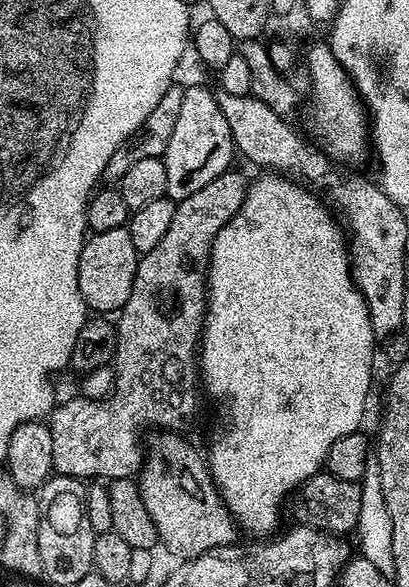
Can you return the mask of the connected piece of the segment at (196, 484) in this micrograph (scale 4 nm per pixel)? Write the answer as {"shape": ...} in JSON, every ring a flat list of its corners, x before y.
{"shape":[[158,431,151,439,150,445,145,446,142,467,137,474,138,490,144,499,144,507,148,507,148,515,152,515,152,523,156,523,158,540,161,548,166,548,172,556,178,557,182,561,191,561,193,557,204,555,221,545,233,545,237,533,240,533,239,526,234,517,230,514,230,509,223,502,221,493,210,475,210,466,198,454,198,449,194,445,189,445,185,441,185,436,174,431]]}

